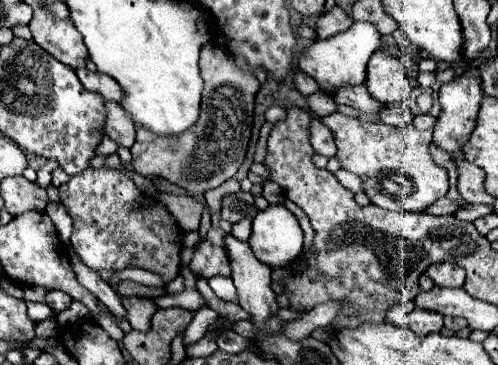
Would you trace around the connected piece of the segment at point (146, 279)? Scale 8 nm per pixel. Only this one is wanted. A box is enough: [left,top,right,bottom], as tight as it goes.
[108,268,166,291]

